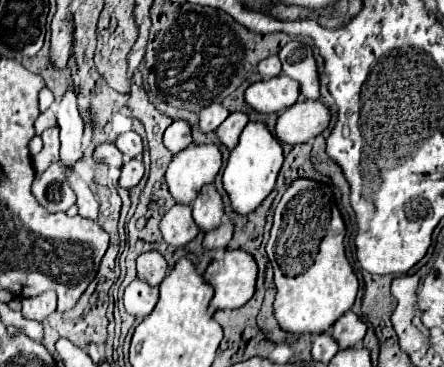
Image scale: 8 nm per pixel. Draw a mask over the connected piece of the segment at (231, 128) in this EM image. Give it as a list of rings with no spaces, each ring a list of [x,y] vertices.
[[[230,113],[228,119],[218,127],[216,135],[218,135],[218,139],[222,141],[222,145],[224,145],[228,151],[232,151],[232,149],[238,145],[240,133],[242,133],[242,129],[246,127],[246,123],[248,123],[246,113]]]

